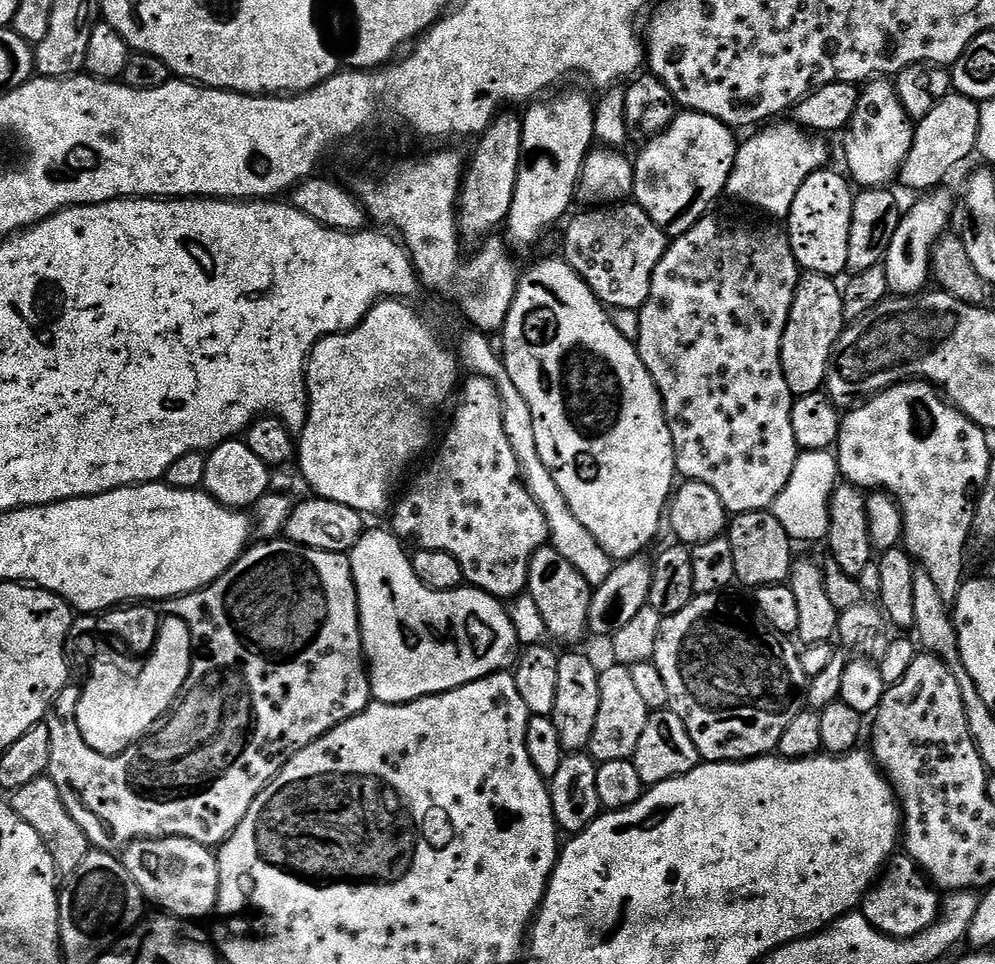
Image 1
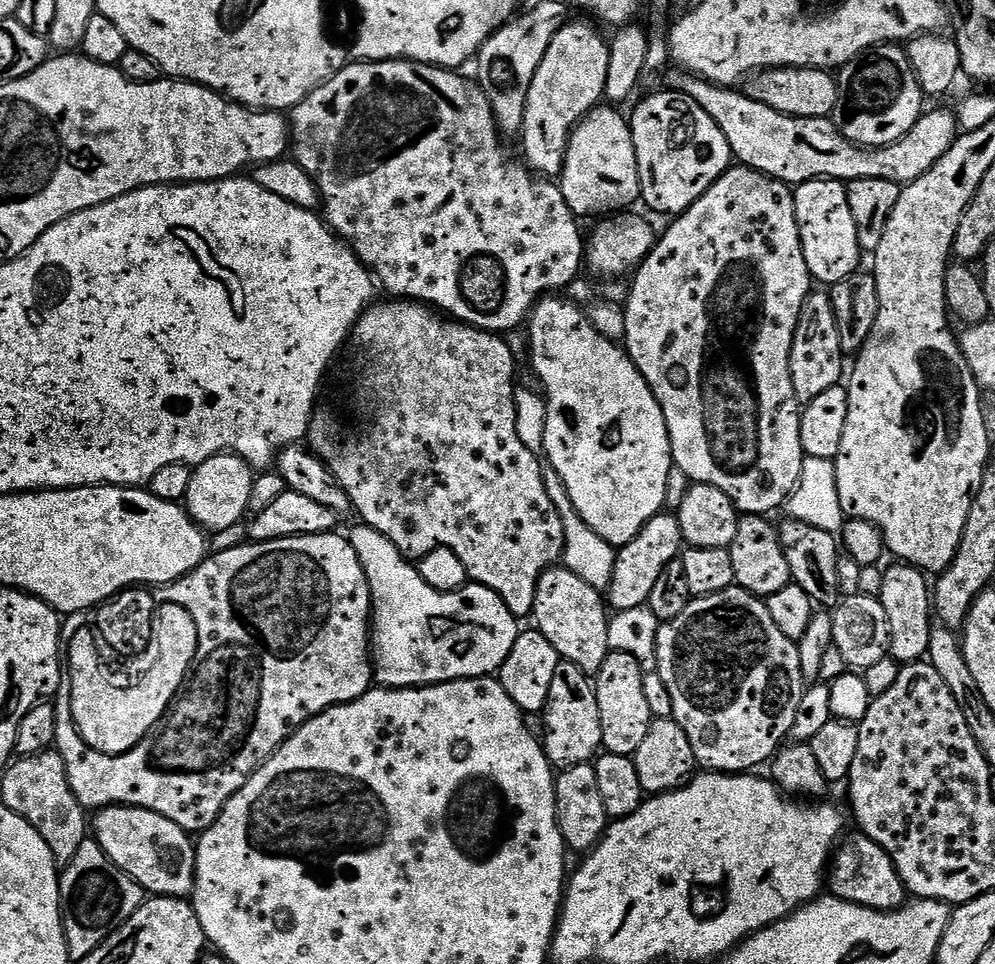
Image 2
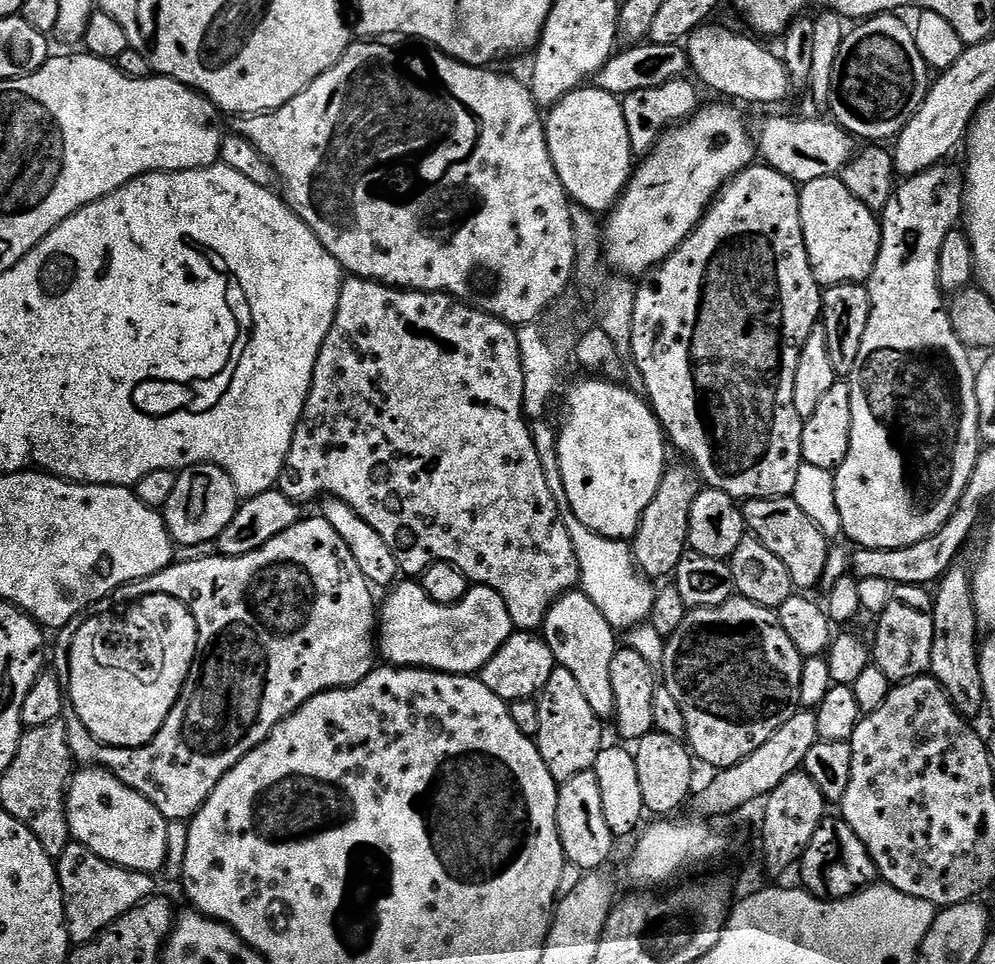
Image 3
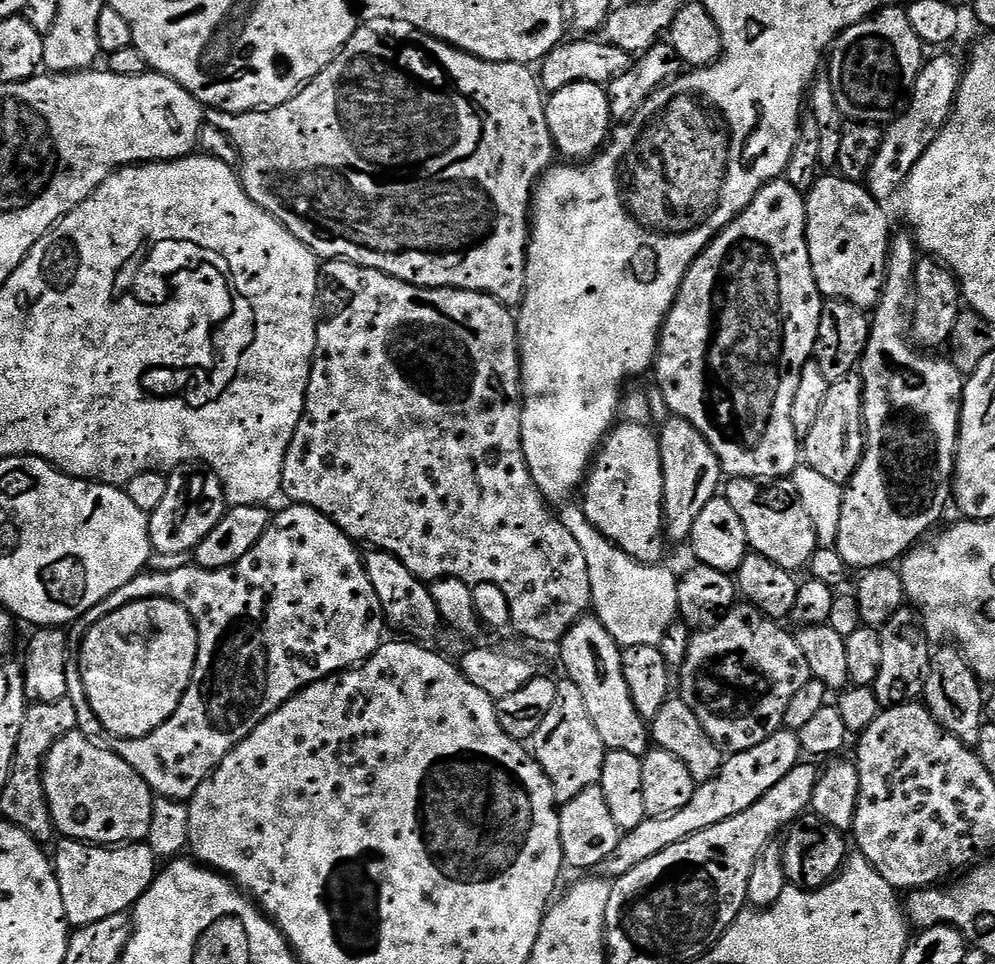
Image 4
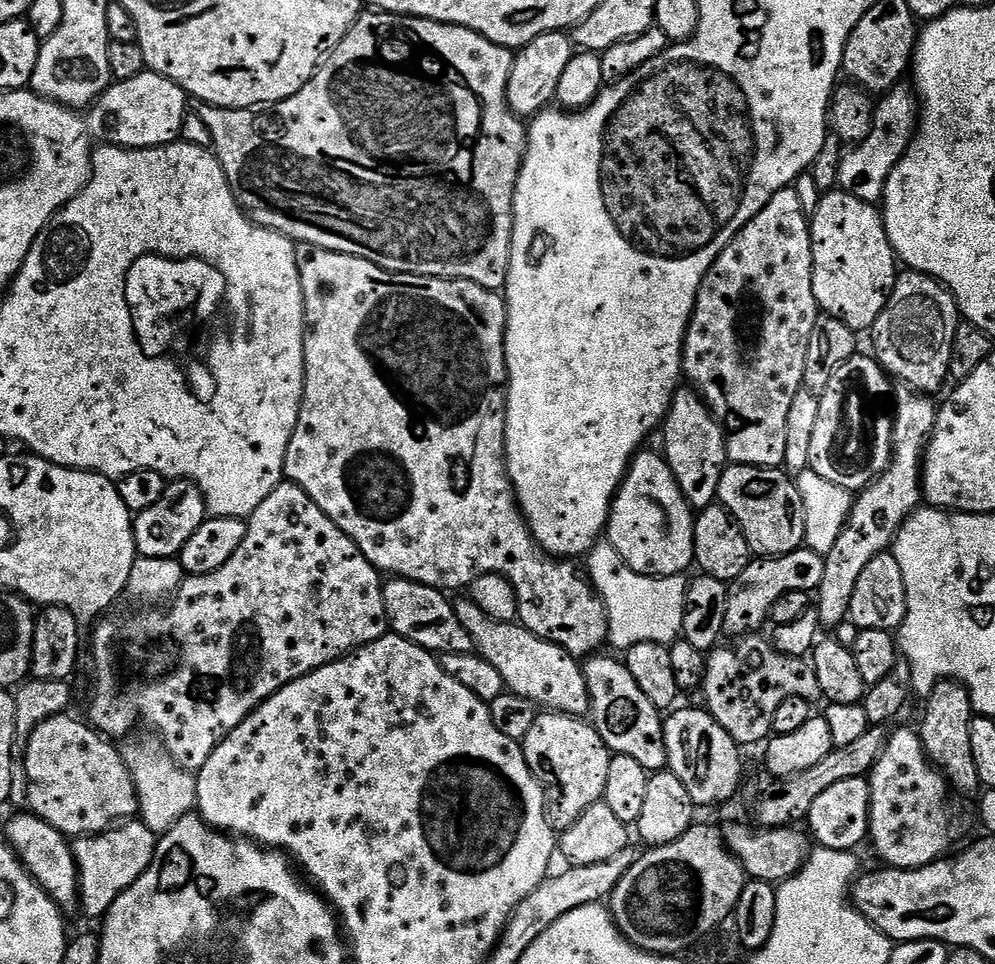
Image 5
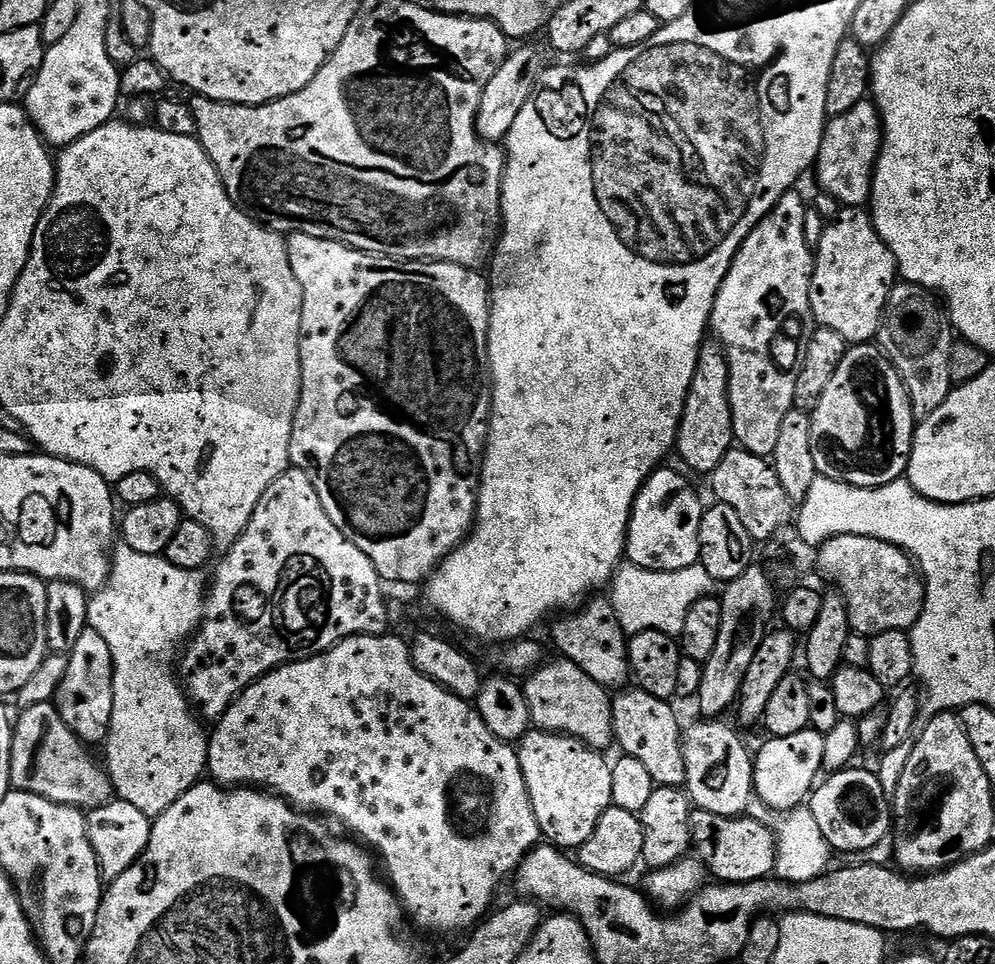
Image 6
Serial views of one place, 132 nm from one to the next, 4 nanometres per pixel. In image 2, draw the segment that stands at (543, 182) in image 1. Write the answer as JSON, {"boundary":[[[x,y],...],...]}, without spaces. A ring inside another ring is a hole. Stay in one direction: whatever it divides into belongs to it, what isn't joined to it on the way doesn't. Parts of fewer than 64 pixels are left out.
{"boundary":[[[569,22],[554,34],[554,42],[550,42],[550,50],[546,50],[546,58],[542,58],[526,98],[523,159],[533,173],[544,178],[559,177],[572,129],[605,99],[606,70],[610,66],[608,45],[599,30],[588,24]]]}

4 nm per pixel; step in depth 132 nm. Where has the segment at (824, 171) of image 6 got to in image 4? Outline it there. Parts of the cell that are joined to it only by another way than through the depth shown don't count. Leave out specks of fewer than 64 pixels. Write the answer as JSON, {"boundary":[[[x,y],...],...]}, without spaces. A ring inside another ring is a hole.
{"boundary":[[[936,56],[933,60],[931,57],[920,69],[916,84],[910,90],[912,101],[909,102],[908,109],[905,112],[903,109],[883,129],[880,149],[868,171],[866,187],[874,199],[888,202],[895,192],[897,195],[903,189],[904,179],[910,174],[910,170],[914,170],[918,158],[926,154],[936,133],[948,119],[952,102],[956,98],[957,87],[958,68],[956,72],[956,60],[952,56]]]}

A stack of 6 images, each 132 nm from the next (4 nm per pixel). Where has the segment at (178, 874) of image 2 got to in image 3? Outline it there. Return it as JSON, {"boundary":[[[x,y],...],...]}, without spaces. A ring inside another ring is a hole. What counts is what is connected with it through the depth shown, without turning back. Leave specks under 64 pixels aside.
{"boundary":[[[95,766],[81,767],[68,781],[68,800],[64,805],[72,840],[89,848],[98,858],[135,872],[156,874],[163,869],[166,862],[166,830],[170,822],[158,810],[158,806],[154,806],[154,802],[123,784],[113,772]]]}

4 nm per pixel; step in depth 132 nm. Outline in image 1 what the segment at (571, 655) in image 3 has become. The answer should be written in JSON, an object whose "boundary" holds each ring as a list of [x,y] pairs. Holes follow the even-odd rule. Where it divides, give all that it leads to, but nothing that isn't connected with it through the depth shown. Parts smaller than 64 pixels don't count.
{"boundary":[[[545,546],[533,554],[528,567],[526,592],[532,596],[548,636],[552,640],[556,639],[557,645],[576,646],[584,635],[589,635],[588,615],[593,589],[593,585],[588,584],[586,578],[582,578],[582,574],[578,574],[578,570],[574,570],[574,566],[570,566],[570,562],[566,562],[566,558],[562,558],[556,548]]]}

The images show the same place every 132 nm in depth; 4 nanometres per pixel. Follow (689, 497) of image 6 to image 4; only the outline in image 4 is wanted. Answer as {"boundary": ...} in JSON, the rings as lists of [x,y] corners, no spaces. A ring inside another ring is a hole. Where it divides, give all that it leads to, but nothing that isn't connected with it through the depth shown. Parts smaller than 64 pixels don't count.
{"boundary":[[[621,423],[613,427],[600,445],[582,485],[582,507],[586,518],[611,544],[616,544],[630,558],[640,564],[659,565],[664,556],[664,475],[660,461],[660,441],[650,428],[638,424]]]}

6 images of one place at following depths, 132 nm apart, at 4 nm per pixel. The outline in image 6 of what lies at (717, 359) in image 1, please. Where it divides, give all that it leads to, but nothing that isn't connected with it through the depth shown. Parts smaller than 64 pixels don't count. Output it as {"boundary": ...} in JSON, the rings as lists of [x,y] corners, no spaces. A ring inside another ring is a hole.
{"boundary":[[[793,190],[773,206],[750,230],[738,254],[732,259],[730,270],[722,282],[712,307],[710,332],[724,349],[730,366],[730,410],[734,418],[735,443],[750,454],[770,458],[778,446],[782,418],[794,408],[794,382],[806,358],[806,346],[814,331],[810,286],[812,285],[813,249],[806,242],[806,214],[809,205]]]}

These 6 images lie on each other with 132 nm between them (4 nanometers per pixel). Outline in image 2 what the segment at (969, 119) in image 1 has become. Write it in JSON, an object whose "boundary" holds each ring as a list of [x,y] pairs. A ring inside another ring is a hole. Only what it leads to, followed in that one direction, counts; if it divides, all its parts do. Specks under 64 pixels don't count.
{"boundary":[[[683,70],[669,71],[667,76],[667,87],[671,91],[681,92],[694,98],[694,102],[698,102],[698,106],[702,106],[702,110],[706,110],[706,114],[710,114],[710,118],[714,118],[714,122],[718,122],[718,130],[722,130],[722,134],[726,134],[726,142],[730,142],[733,157],[743,167],[752,168],[764,176],[772,176],[789,186],[799,186],[808,180],[843,180],[847,182],[858,178],[886,178],[886,182],[894,182],[901,186],[912,184],[918,178],[922,178],[922,174],[926,174],[930,170],[930,166],[934,166],[934,162],[938,162],[938,158],[942,158],[942,154],[946,154],[946,150],[950,150],[950,146],[958,135],[955,115],[949,109],[947,112],[944,108],[936,108],[933,112],[925,111],[919,122],[898,142],[888,144],[884,148],[861,148],[860,145],[849,142],[831,119],[787,116],[778,110],[770,110],[770,106],[750,98],[735,87],[711,84],[701,76],[694,76]]]}

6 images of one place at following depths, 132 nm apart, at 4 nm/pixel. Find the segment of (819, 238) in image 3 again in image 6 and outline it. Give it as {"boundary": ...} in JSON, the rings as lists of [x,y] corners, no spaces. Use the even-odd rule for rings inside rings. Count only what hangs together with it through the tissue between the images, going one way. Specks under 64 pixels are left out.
{"boundary":[[[841,207],[835,220],[825,227],[822,242],[814,249],[810,286],[813,321],[819,327],[842,334],[852,346],[875,341],[884,308],[897,283],[896,259],[872,225],[871,215],[858,208]]]}

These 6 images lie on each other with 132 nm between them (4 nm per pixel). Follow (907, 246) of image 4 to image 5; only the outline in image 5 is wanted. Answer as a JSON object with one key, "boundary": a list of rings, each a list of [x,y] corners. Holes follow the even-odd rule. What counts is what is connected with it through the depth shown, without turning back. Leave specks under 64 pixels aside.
{"boundary":[[[928,394],[907,395],[897,395],[894,400],[891,464],[855,497],[848,521],[838,534],[838,542],[834,542],[834,546],[824,557],[826,571],[822,574],[820,587],[814,592],[814,611],[820,615],[820,623],[825,629],[835,629],[837,624],[848,619],[854,586],[858,586],[862,570],[866,570],[866,566],[870,566],[870,562],[874,562],[878,554],[891,549],[896,533],[905,520],[921,507],[924,449],[932,437],[938,404]]]}

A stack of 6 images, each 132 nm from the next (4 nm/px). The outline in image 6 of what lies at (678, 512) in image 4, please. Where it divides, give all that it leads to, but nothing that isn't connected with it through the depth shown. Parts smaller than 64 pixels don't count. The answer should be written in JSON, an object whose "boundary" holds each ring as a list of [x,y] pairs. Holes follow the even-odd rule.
{"boundary":[[[708,338],[700,345],[698,366],[694,366],[694,378],[686,394],[675,451],[682,462],[686,462],[689,473],[711,474],[733,448],[735,439],[734,418],[730,410],[730,366],[724,357],[724,349],[715,339]]]}

